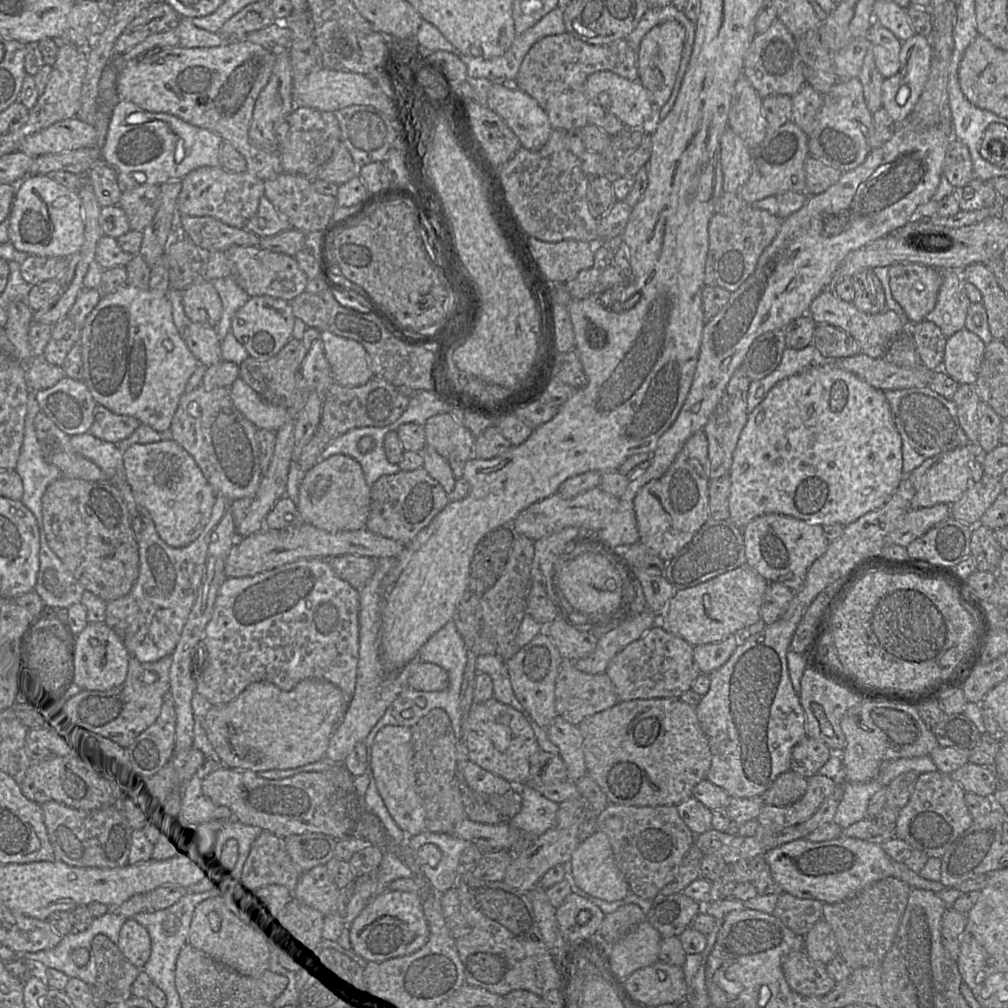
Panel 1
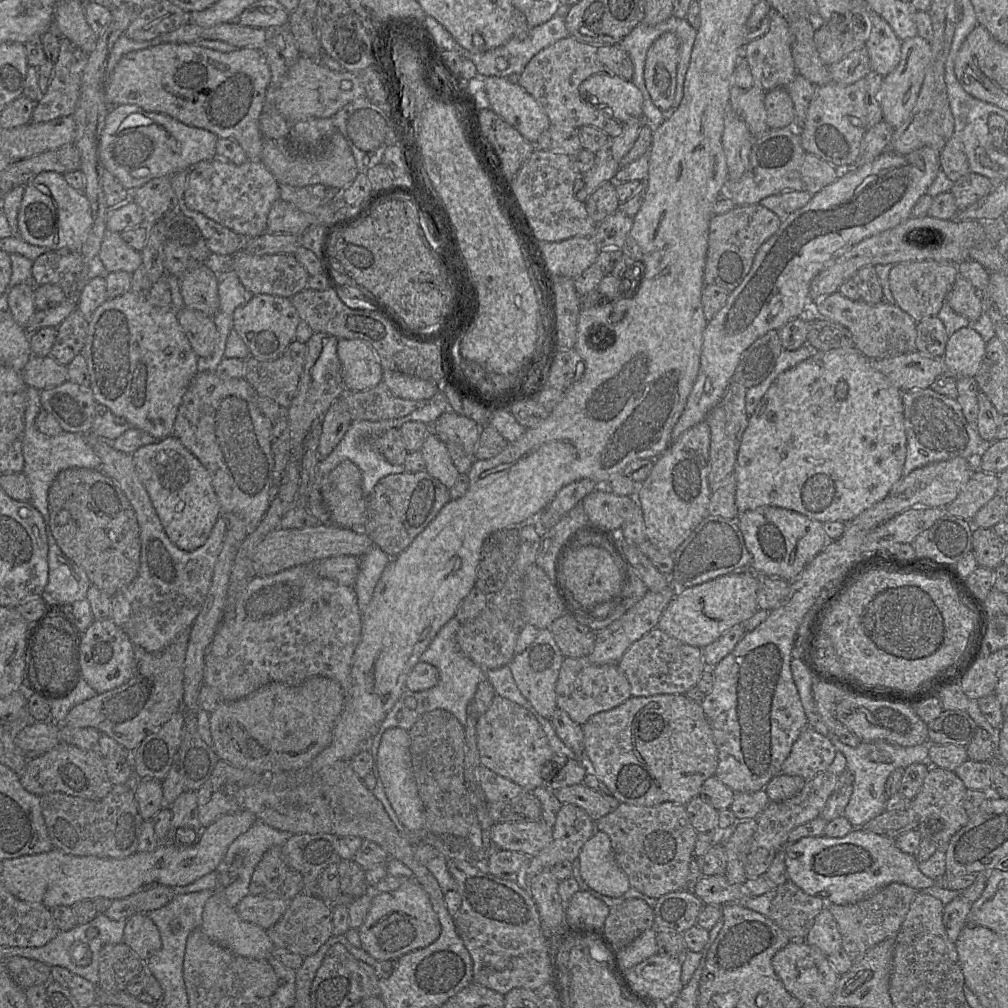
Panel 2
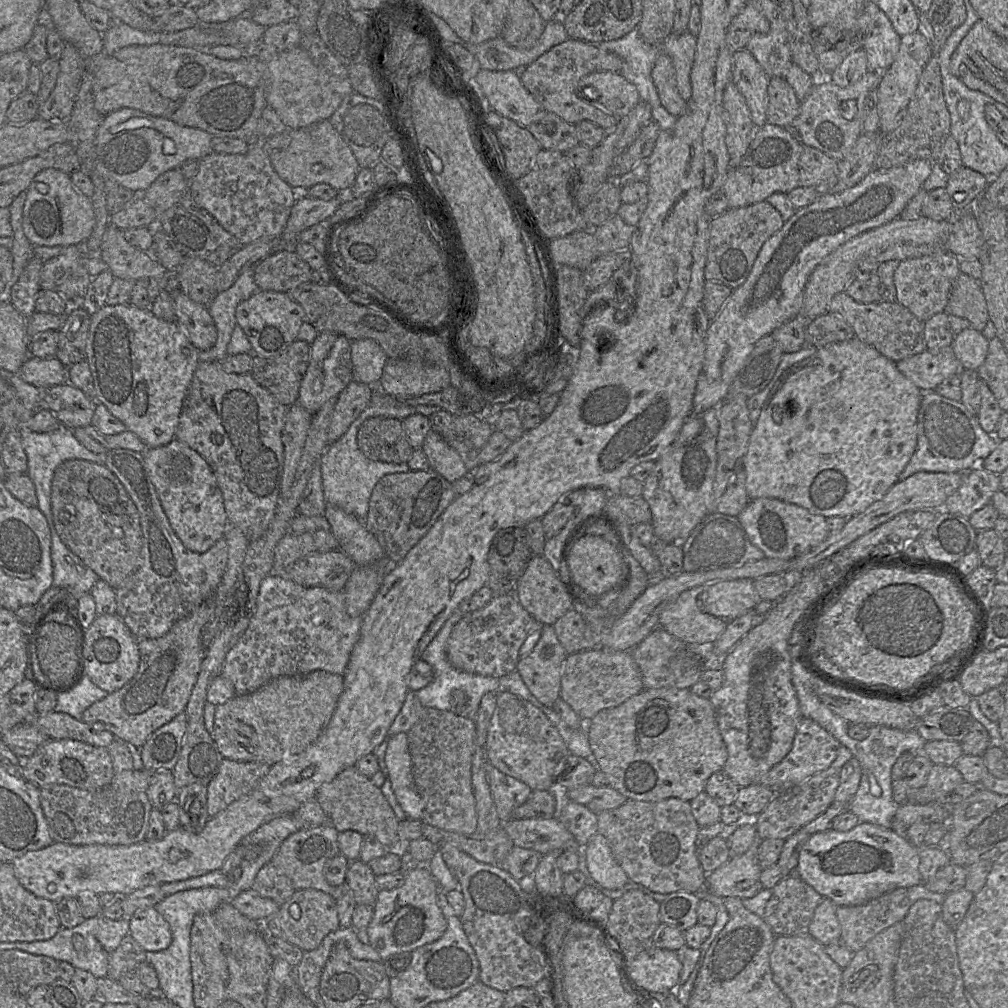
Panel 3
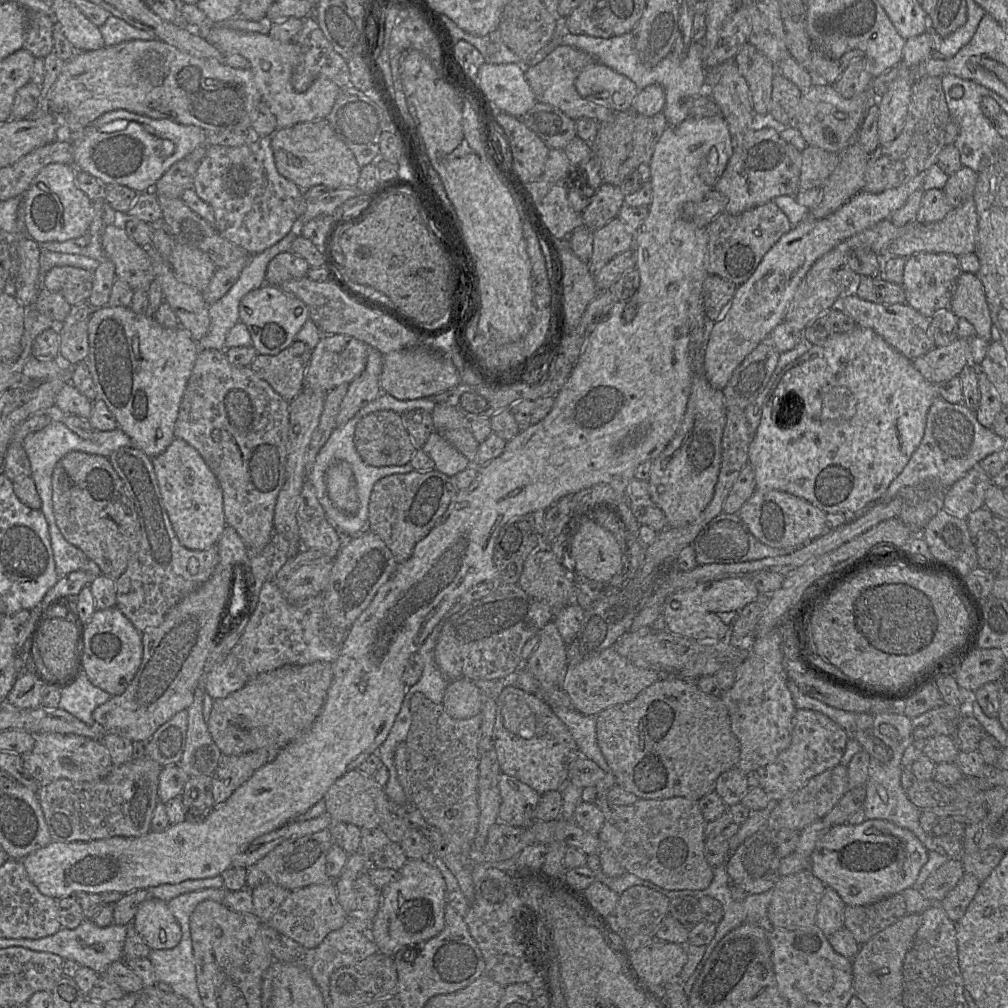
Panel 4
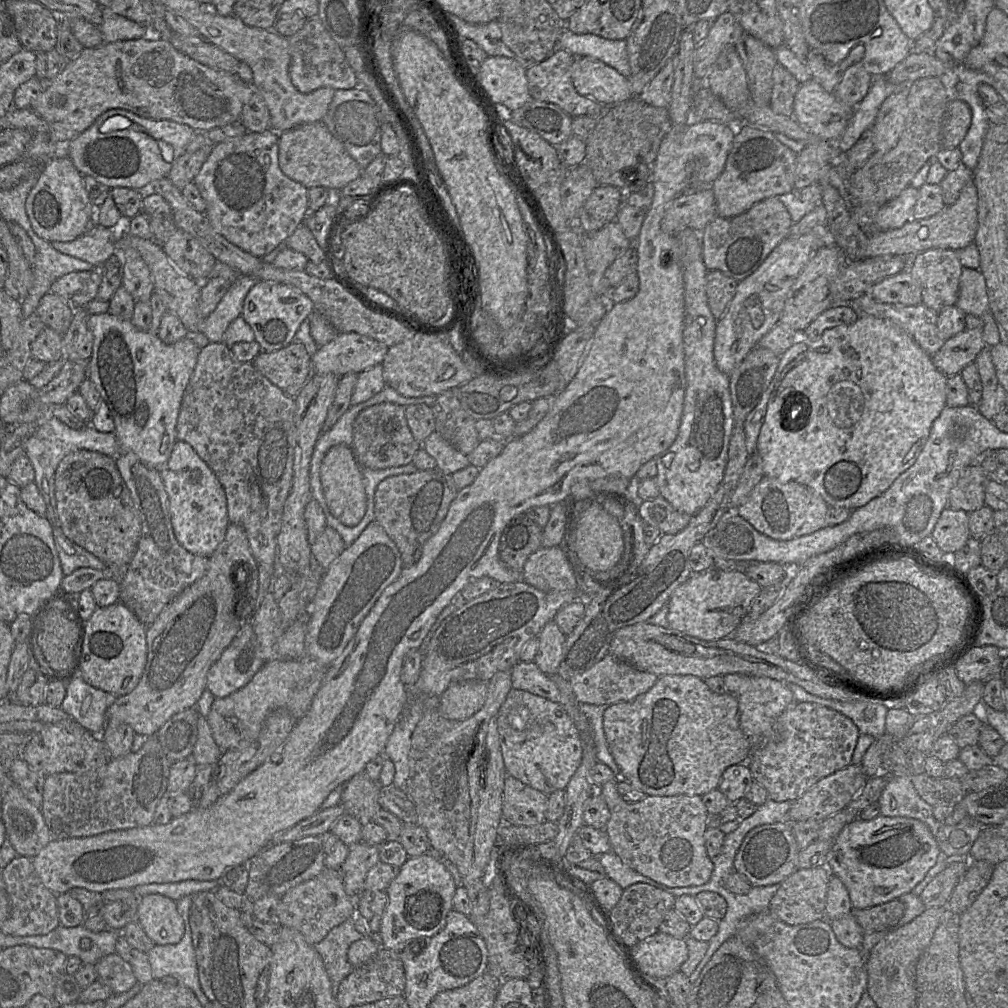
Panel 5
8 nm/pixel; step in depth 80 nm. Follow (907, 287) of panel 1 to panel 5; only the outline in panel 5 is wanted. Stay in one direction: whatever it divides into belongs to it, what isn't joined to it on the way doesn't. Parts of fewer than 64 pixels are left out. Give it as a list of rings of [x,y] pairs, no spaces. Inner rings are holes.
[[[932,248],[910,260],[909,271],[922,290],[922,303],[939,312],[956,304],[963,266],[951,249]]]

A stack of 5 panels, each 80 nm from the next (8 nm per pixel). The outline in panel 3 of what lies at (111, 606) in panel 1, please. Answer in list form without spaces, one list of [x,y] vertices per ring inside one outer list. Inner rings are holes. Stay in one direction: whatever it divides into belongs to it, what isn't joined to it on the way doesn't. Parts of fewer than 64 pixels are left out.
[[[91,425],[71,430],[88,450],[105,454],[104,465],[122,483],[139,513],[142,531],[140,565],[124,585],[115,590],[115,614],[136,638],[160,638],[178,620],[192,613],[215,594],[227,566],[227,542],[222,537],[203,553],[185,548],[163,511],[149,478],[143,453],[122,448],[108,450],[104,436]]]

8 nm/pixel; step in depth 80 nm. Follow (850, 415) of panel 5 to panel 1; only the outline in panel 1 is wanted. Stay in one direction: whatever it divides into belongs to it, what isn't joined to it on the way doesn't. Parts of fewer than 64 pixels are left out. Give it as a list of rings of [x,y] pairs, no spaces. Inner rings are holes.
[[[823,359],[802,372],[784,378],[770,389],[753,411],[748,413],[747,422],[733,452],[729,476],[731,478],[729,519],[740,528],[744,528],[754,518],[770,513],[791,516],[810,525],[847,526],[855,522],[866,513],[882,507],[906,476],[903,473],[902,439],[893,421],[885,392],[874,388],[855,374],[836,367],[834,362]]]

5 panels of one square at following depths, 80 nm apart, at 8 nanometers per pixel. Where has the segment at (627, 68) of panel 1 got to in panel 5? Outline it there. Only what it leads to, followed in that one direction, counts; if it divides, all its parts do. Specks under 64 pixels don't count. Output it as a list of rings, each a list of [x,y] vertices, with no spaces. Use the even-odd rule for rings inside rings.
[[[564,49],[554,51],[548,58],[526,69],[528,89],[533,100],[553,103],[572,118],[582,115],[599,117],[604,106],[592,98],[580,95],[571,78],[571,66],[575,57]]]

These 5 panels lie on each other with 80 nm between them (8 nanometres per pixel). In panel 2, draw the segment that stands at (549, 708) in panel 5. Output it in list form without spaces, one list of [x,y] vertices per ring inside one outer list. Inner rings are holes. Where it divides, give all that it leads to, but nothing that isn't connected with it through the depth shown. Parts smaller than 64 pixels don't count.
[[[496,695],[490,708],[477,719],[476,737],[480,764],[528,792],[548,784],[543,768],[555,753],[536,716],[522,706]]]

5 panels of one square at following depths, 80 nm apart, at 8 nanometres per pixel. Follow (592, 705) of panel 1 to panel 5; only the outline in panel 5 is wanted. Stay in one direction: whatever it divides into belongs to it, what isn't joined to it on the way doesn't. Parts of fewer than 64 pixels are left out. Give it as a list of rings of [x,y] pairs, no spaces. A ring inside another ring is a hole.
[[[608,653],[585,672],[572,677],[569,683],[579,703],[610,706],[636,699],[652,688],[657,680],[656,675],[636,669]]]

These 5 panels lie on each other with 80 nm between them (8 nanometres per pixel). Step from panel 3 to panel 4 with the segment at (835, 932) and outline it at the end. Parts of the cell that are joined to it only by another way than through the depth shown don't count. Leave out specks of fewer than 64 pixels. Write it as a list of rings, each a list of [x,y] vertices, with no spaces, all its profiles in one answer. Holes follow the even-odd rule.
[[[826,887],[819,903],[815,925],[827,936],[844,927],[844,909],[846,904],[832,888]]]

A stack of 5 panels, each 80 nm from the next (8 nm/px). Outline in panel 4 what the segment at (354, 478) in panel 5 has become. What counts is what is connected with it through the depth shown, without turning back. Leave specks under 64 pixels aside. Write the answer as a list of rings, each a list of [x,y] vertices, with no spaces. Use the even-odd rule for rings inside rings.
[[[340,461],[330,466],[326,472],[328,496],[340,511],[355,515],[359,508],[356,483],[349,463]]]

